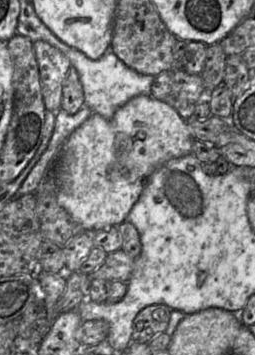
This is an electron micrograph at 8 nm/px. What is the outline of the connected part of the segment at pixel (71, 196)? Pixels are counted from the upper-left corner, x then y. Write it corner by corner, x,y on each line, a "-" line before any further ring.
139,95
130,99
123,106
118,108
111,119
105,119
99,114
92,113
91,116
78,128
76,128
63,143
53,168
54,177
57,183
57,202
65,209
72,219
80,224
85,232
95,233
109,227
117,227
124,222
138,200
148,177
162,164
173,158
179,158
192,152
193,137
189,131
187,121
169,104
157,100
151,95

